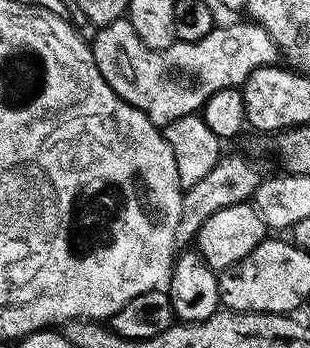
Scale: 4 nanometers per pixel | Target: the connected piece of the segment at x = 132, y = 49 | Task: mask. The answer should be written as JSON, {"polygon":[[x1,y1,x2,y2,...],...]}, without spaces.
{"polygon":[[121,18,110,22,105,28,99,29,95,33,97,36,90,40,90,47,102,78,106,78,106,82,114,90,114,94,118,94,118,98,122,98,130,106,134,106,142,114,146,114,146,118,150,118,152,124,163,126,183,116,199,113,205,102,214,94,218,94,218,90,240,88,244,79,250,74,254,74,254,70,267,64,277,63,278,49,270,38,270,34,266,34,266,30,261,24,247,23,228,24,225,28,217,26,212,29,210,34,206,34,206,38,202,38,198,42,189,44,174,42,168,48,154,50,148,48,138,38,134,26,127,18]]}

